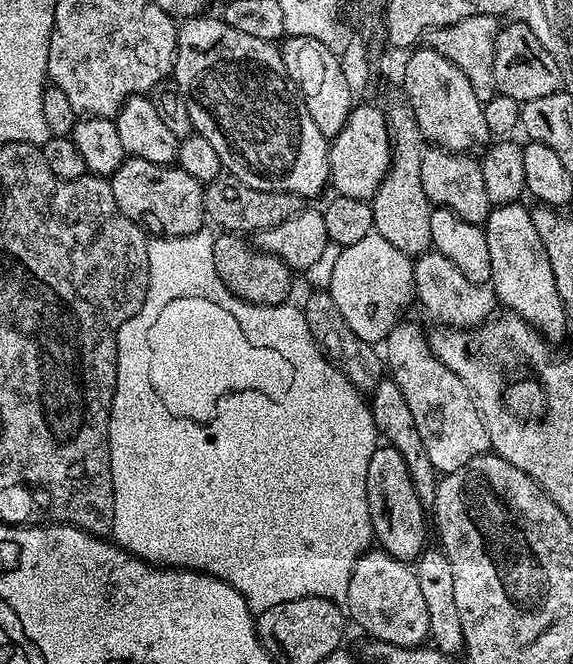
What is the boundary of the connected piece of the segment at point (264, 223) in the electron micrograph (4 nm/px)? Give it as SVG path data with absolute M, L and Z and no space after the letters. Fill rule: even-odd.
M227 174L216 176L204 184L205 217L217 229L220 227L220 230L228 234L255 234L273 228L286 222L286 218L298 214L301 207L301 197L289 192L254 190L254 186L246 186L241 180Z

